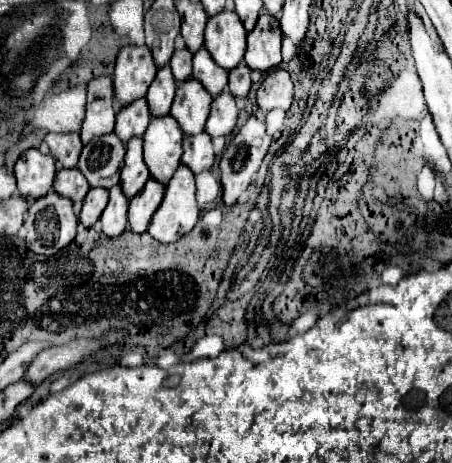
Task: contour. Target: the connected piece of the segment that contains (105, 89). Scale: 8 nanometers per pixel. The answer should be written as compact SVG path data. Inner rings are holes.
M109 76L93 78L87 86L87 114L81 126L83 144L93 136L113 132L115 112L113 112L113 82Z

